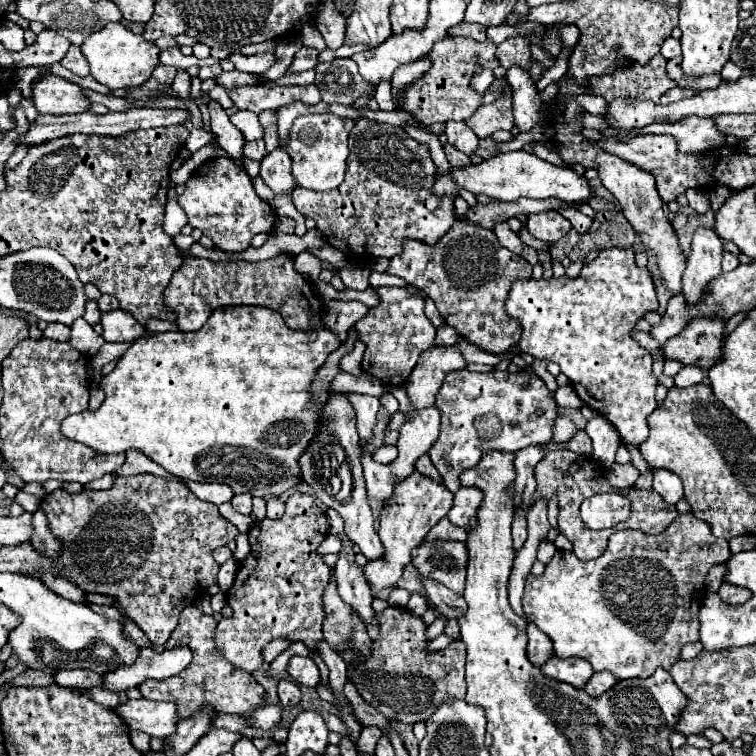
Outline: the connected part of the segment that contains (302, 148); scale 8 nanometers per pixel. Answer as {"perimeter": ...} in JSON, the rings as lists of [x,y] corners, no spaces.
{"perimeter":[[[333,113],[329,115],[303,115],[297,117],[289,129],[287,141],[281,141],[281,149],[285,149],[293,161],[293,177],[299,187],[313,191],[329,191],[319,187],[339,187],[345,175],[345,161],[349,155],[349,131],[345,121]]]}

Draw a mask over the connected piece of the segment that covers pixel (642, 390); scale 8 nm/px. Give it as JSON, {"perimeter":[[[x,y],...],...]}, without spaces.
{"perimeter":[[[633,247],[603,249],[575,279],[519,279],[505,299],[507,315],[521,325],[519,349],[535,359],[555,361],[585,405],[617,429],[623,445],[635,447],[649,437],[647,417],[657,409],[657,377],[651,373],[651,353],[631,333],[635,323],[657,307],[653,277],[649,269],[635,265]]]}

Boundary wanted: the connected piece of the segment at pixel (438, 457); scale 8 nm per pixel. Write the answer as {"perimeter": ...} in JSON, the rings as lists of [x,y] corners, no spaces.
{"perimeter":[[[449,371],[437,393],[435,407],[441,411],[441,429],[439,439],[431,445],[427,455],[451,493],[459,489],[459,475],[475,467],[483,453],[519,451],[527,445],[547,443],[553,431],[553,417],[557,417],[557,403],[547,385],[525,371]]]}

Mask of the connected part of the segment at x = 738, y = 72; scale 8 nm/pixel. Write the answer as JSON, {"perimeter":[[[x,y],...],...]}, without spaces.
{"perimeter":[[[729,59],[729,61],[723,65],[723,69],[721,69],[721,79],[727,81],[727,83],[729,83],[729,81],[737,81],[741,75],[743,75],[743,69],[737,67],[731,59]]]}

